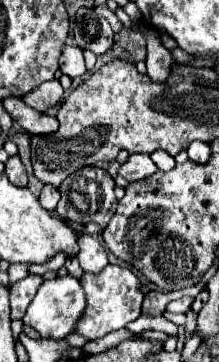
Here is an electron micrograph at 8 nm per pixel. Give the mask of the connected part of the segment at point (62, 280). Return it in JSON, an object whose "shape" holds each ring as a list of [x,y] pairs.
{"shape":[[[64,275],[64,277],[54,277],[50,281],[44,281],[30,303],[26,315],[24,315],[24,325],[34,327],[40,337],[48,339],[66,339],[70,333],[74,333],[74,327],[78,325],[78,319],[84,315],[86,309],[86,293],[82,291],[82,285],[76,277]]]}

